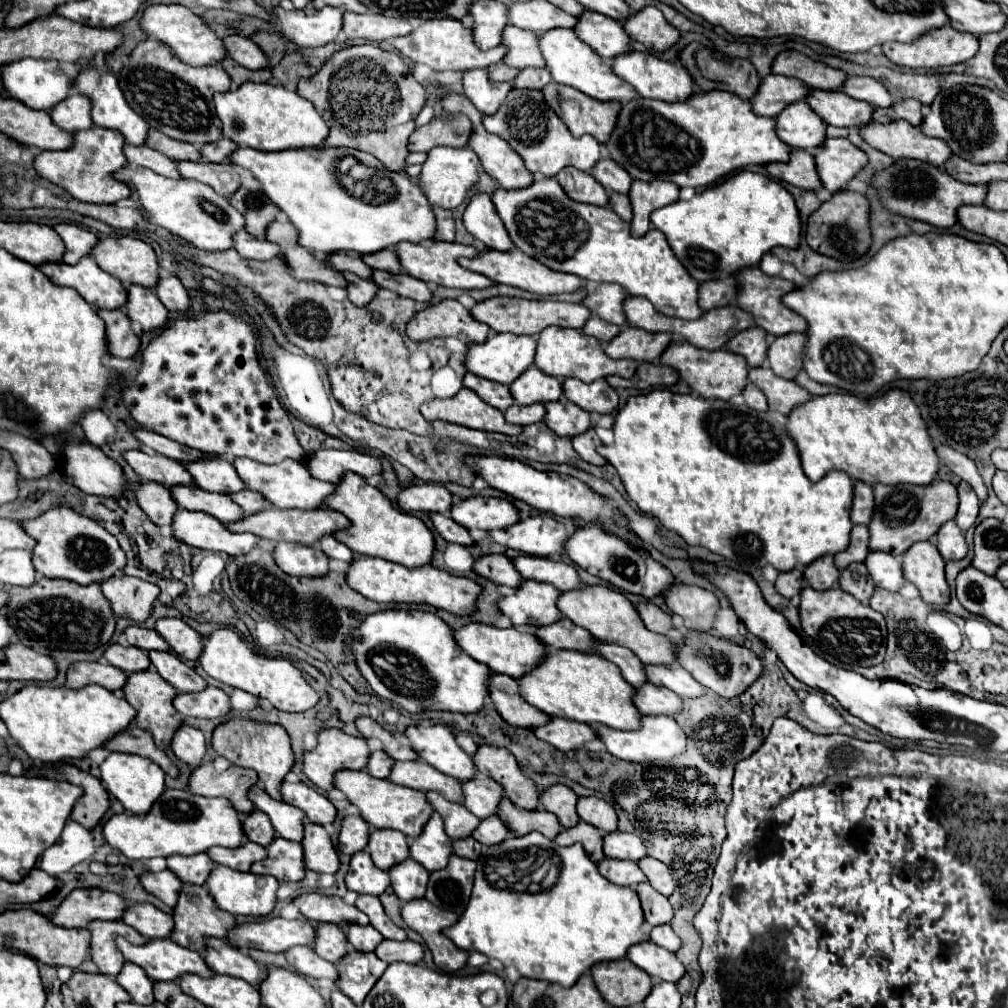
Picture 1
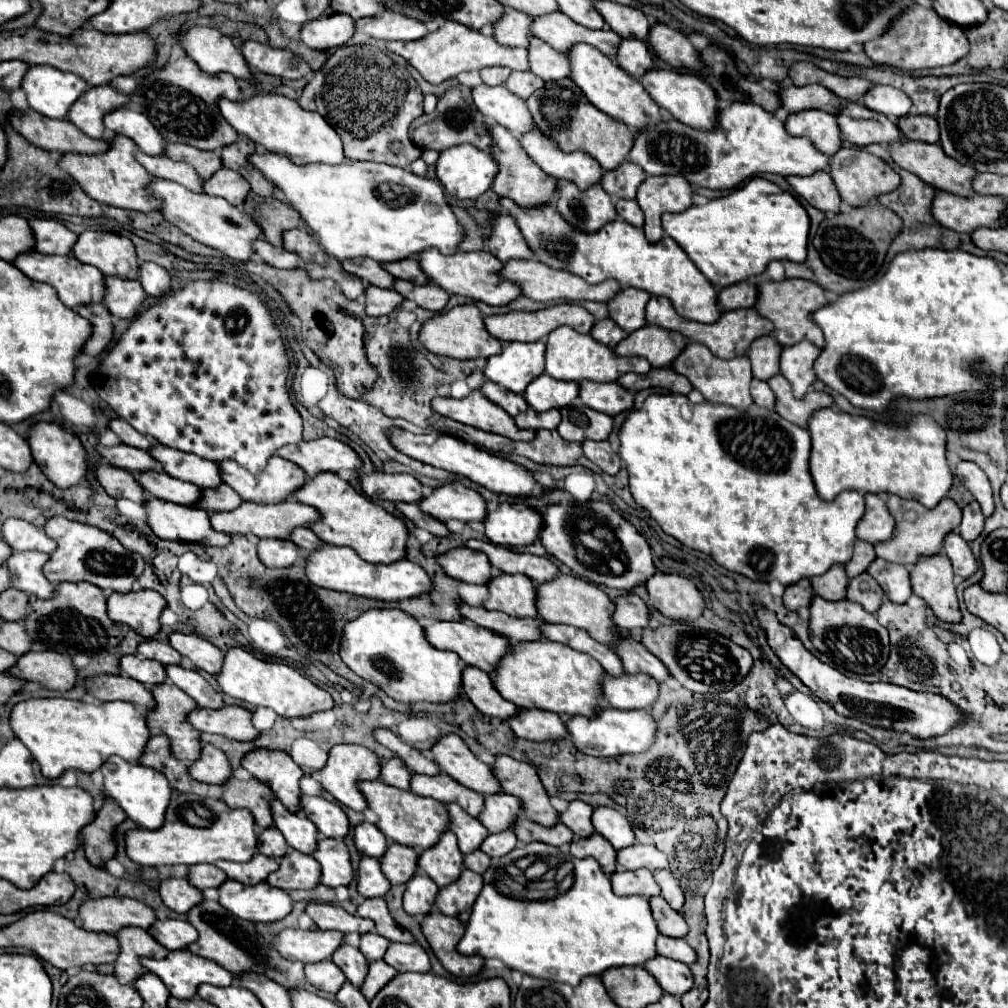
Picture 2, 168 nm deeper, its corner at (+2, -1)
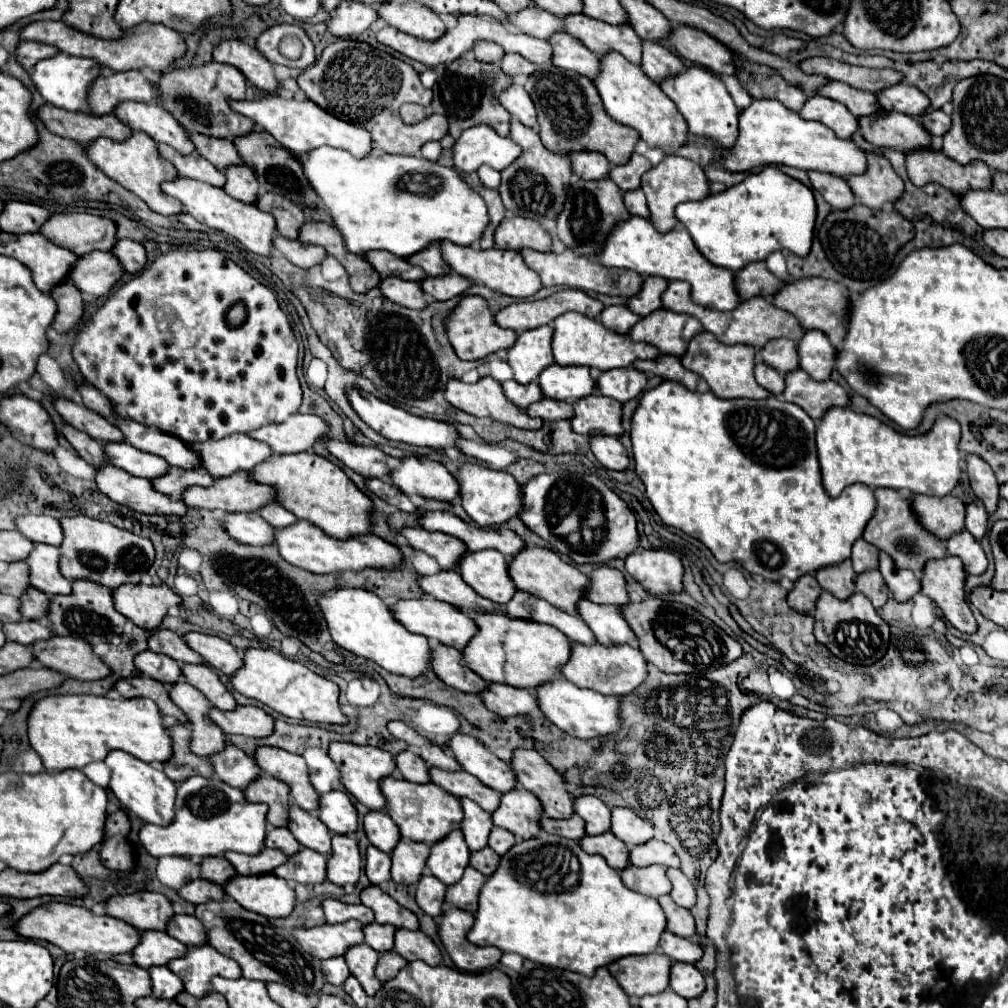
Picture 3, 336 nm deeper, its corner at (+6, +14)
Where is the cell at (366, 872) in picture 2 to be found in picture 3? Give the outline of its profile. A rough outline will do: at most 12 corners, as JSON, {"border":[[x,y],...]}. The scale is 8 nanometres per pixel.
{"border":[[369,846],[365,874],[371,884],[391,878],[391,856]]}

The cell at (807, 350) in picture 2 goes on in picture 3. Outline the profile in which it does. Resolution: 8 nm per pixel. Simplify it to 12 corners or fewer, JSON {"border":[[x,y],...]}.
{"border":[[807,330],[799,360],[813,380],[829,380],[835,348],[823,332]]}

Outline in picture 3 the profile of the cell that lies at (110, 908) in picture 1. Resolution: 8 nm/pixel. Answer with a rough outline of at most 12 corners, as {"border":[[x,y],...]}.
{"border":[[157,892],[113,896],[107,914],[139,932],[165,932],[175,916],[171,900]]}

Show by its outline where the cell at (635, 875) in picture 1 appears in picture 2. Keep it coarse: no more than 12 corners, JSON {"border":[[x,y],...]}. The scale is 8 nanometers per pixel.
{"border":[[615,871],[615,895],[659,895],[651,871]]}

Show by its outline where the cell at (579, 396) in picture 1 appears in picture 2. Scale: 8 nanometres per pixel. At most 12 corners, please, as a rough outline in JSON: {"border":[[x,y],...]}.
{"border":[[579,383],[579,399],[605,415],[631,409],[619,383]]}

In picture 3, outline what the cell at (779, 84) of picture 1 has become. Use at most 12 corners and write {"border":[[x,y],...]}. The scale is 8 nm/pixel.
{"border":[[831,82],[819,94],[845,104],[857,118],[883,112],[873,92]]}

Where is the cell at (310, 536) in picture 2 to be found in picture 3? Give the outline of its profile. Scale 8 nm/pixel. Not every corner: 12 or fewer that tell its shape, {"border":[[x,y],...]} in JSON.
{"border":[[265,504],[259,516],[275,528],[297,522],[297,516],[279,506]]}

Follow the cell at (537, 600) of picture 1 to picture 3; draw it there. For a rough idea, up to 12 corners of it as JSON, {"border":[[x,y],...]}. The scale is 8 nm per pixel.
{"border":[[497,550],[465,552],[457,570],[479,596],[507,604],[517,592]]}

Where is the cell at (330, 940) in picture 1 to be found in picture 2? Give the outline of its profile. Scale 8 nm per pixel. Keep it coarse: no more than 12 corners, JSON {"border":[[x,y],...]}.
{"border":[[341,943],[331,961],[359,987],[367,975],[363,953]]}

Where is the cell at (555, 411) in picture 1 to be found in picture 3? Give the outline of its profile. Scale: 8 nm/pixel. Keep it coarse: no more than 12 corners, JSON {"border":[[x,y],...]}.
{"border":[[593,394],[577,400],[577,434],[623,436],[621,402]]}

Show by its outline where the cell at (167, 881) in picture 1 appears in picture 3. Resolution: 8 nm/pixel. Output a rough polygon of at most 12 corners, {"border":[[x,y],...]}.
{"border":[[197,878],[179,890],[187,902],[223,900],[225,888]]}

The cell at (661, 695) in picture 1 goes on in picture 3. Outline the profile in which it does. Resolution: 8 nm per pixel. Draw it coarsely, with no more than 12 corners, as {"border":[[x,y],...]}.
{"border":[[577,644],[559,674],[605,696],[647,676],[627,644]]}

